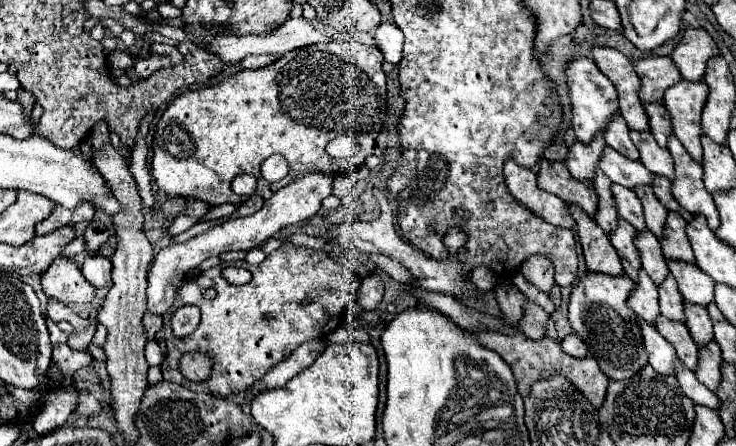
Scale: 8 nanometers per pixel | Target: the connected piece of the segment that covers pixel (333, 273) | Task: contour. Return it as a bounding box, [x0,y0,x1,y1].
[156,244,360,398]

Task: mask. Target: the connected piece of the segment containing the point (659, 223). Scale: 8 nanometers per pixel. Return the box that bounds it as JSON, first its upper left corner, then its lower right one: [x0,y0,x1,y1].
[634,184,668,238]

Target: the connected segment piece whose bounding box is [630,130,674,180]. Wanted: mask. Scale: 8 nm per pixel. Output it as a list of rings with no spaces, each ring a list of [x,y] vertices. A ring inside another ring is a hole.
[[[630,130],[630,138],[634,142],[634,146],[638,148],[640,152],[640,160],[642,164],[652,172],[652,174],[658,174],[658,176],[666,176],[668,180],[672,180],[672,174],[674,174],[674,164],[672,164],[672,156],[666,148],[660,148],[656,142],[654,142],[654,136],[646,130],[646,132],[636,132],[636,130]]]

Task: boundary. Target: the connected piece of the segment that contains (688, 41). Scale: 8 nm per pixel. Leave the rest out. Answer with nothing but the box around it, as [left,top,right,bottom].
[670,28,718,82]

